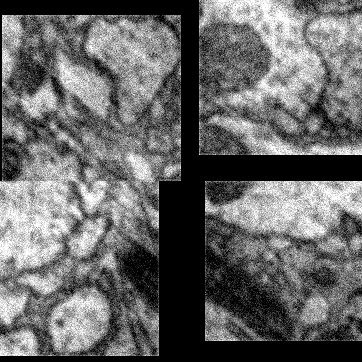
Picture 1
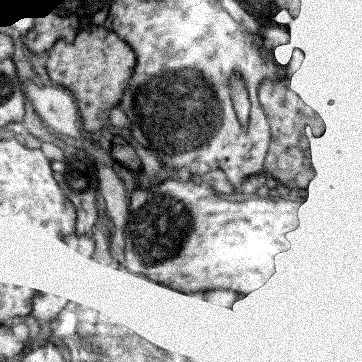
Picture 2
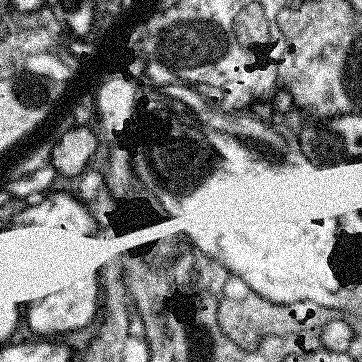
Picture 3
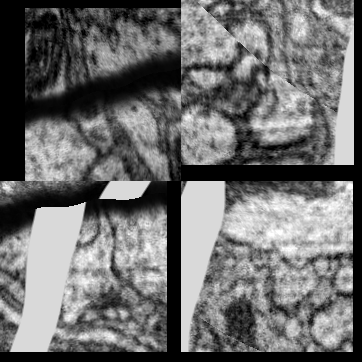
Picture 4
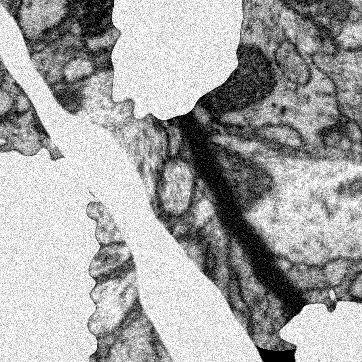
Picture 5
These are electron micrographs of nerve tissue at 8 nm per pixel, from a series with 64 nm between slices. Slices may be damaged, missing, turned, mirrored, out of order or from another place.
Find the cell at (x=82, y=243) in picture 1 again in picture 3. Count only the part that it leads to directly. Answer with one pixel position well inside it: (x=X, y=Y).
(x=76, y=147)

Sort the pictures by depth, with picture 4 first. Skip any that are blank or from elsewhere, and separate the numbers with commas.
4, 3, 5, 2, 1

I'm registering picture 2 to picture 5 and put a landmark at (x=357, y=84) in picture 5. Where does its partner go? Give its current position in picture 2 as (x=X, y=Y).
(x=287, y=131)

